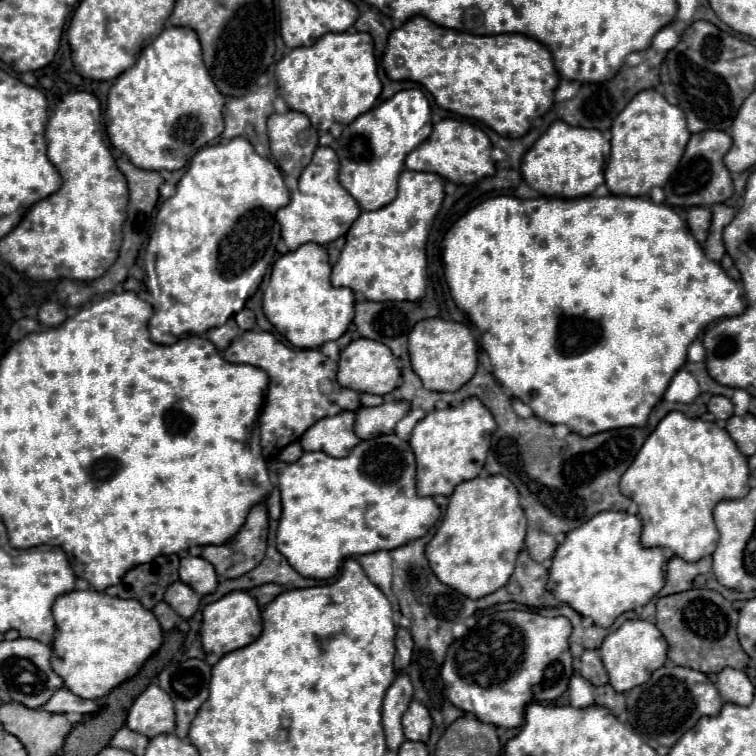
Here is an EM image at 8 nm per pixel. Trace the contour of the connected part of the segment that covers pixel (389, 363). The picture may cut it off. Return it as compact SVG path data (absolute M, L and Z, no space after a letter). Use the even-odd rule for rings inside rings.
M358 338L358 340L350 342L340 352L338 384L342 388L386 396L386 394L390 394L398 386L398 380L400 380L400 368L396 366L396 358L392 356L390 348L384 346L382 342L368 340L368 338Z

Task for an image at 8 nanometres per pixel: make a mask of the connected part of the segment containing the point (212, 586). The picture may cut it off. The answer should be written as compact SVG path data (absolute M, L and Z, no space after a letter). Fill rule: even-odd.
M186 556L180 560L180 580L188 586L192 586L200 596L204 594L212 594L216 592L218 586L218 576L214 566L204 560L204 558L194 558L194 556Z

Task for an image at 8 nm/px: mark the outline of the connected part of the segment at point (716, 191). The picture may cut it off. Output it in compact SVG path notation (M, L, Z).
M706 130L704 134L692 134L676 172L664 186L666 204L674 208L692 208L692 206L712 206L726 202L732 196L732 180L722 158L730 150L730 146L732 138L722 130Z

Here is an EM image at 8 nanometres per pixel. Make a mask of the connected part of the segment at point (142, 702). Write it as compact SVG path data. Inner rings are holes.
M150 684L130 706L126 726L146 738L174 732L172 700L156 684Z

